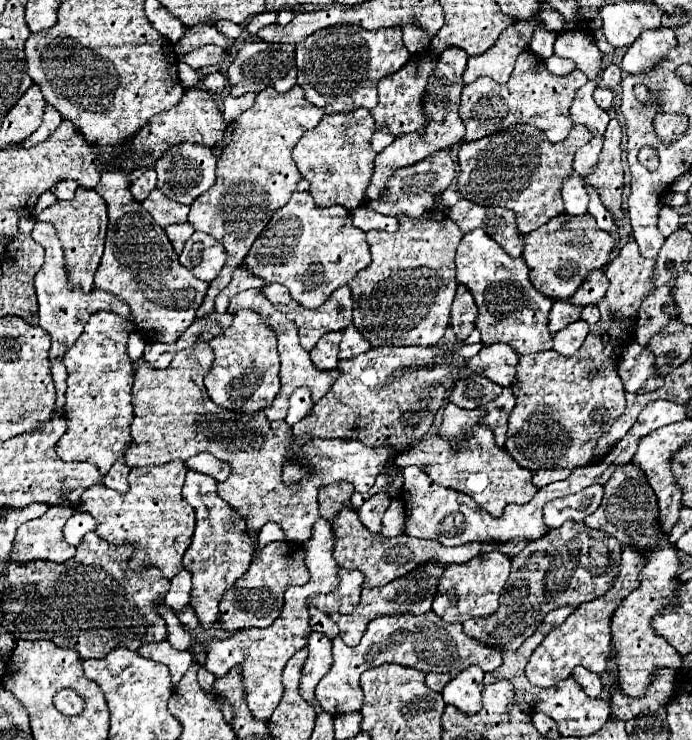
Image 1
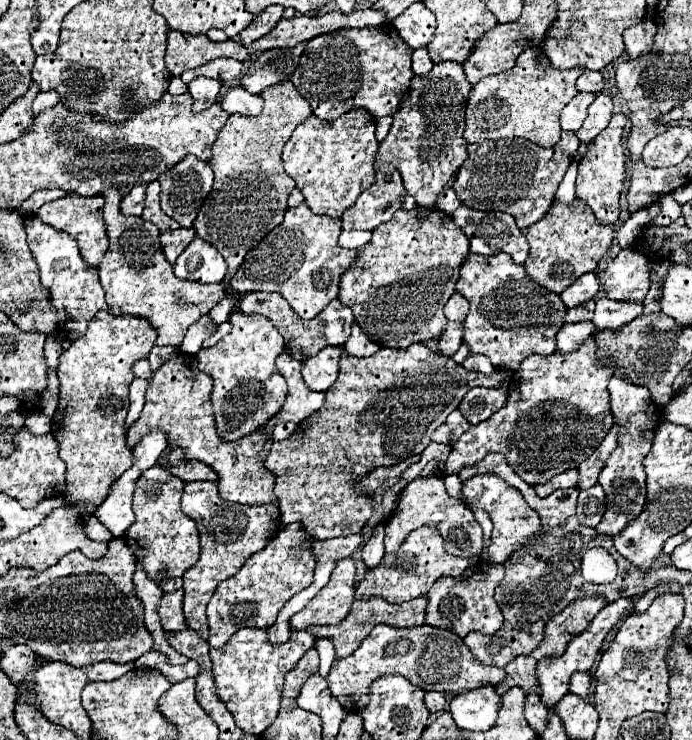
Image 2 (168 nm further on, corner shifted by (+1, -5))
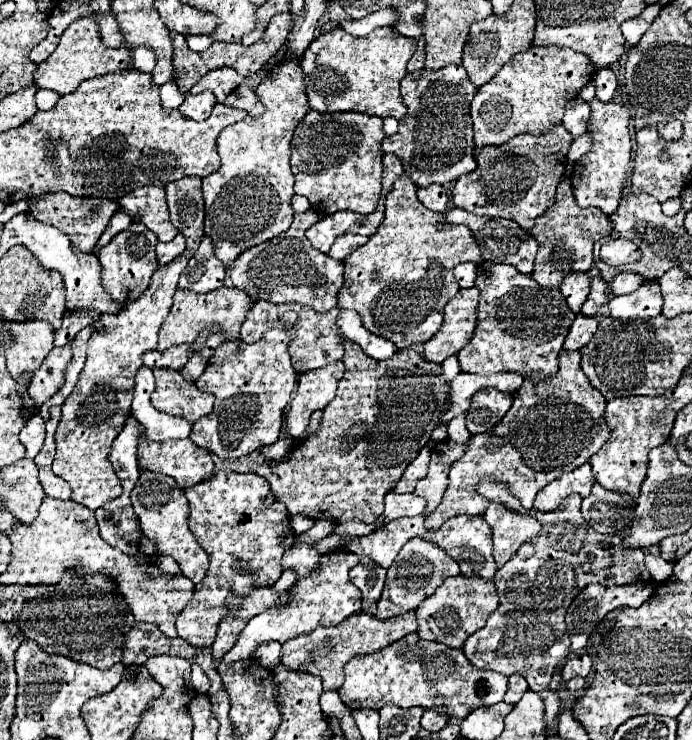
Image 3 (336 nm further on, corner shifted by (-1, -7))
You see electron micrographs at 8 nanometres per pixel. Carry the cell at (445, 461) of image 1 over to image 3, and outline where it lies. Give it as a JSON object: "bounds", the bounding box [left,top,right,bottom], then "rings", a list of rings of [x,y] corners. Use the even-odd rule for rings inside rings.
{"bounds":[484,502,542,568],"rings":[[[488,502],[484,520],[492,528],[494,560],[498,568],[502,568],[524,542],[536,538],[536,534],[540,534],[542,530],[536,518],[528,514],[518,514],[514,510],[506,510],[506,506],[498,502]]]}

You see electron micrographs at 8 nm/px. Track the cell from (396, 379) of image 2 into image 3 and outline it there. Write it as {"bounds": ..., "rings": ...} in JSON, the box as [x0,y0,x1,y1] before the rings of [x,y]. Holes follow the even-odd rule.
{"bounds":[256,340,450,524],"rings":[[[346,340],[346,354],[342,358],[346,372],[338,382],[334,400],[324,408],[318,430],[302,440],[294,442],[288,456],[272,462],[264,462],[256,468],[256,474],[266,478],[276,500],[284,502],[290,516],[306,516],[312,520],[330,520],[334,524],[364,522],[372,524],[384,510],[384,494],[388,494],[396,480],[400,480],[406,466],[428,444],[430,430],[436,428],[448,408],[450,382],[440,376],[438,364],[426,362],[416,350],[400,350],[388,360],[374,360],[366,356],[360,346]]]}

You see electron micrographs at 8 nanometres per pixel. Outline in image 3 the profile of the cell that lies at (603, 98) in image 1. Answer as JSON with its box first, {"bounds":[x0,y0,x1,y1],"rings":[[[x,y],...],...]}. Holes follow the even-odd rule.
{"bounds":[568,132,592,162],"rings":[[[586,132],[586,134],[580,134],[578,138],[574,138],[572,146],[570,146],[570,152],[568,152],[568,160],[570,162],[576,162],[580,156],[584,156],[592,146],[592,132]]]}

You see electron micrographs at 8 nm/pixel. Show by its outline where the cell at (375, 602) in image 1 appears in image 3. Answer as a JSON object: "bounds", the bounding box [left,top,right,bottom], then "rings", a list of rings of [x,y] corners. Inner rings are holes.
{"bounds":[280,610,418,690],"rings":[[[410,610],[408,614],[402,614],[400,618],[388,618],[388,622],[378,620],[368,612],[356,612],[338,626],[330,626],[330,628],[318,626],[312,634],[300,634],[300,636],[284,642],[280,662],[290,670],[306,670],[306,672],[318,674],[322,678],[324,690],[338,690],[344,680],[342,668],[350,658],[354,658],[358,654],[376,652],[376,650],[400,640],[402,636],[416,632],[416,628],[418,628],[418,622],[416,622],[414,610]]]}

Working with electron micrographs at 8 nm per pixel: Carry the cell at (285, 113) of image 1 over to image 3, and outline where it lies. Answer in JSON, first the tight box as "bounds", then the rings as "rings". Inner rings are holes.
{"bounds":[202,60,310,266],"rings":[[[296,60],[280,62],[274,68],[272,76],[264,76],[260,86],[256,88],[256,94],[262,98],[262,104],[266,112],[258,118],[244,118],[236,124],[230,124],[224,128],[218,136],[218,154],[222,158],[222,166],[206,176],[202,180],[202,190],[204,190],[204,200],[206,200],[206,218],[204,218],[204,234],[212,238],[216,256],[230,266],[234,258],[256,246],[262,244],[274,236],[280,236],[284,230],[290,228],[294,210],[290,206],[290,198],[294,196],[294,174],[290,170],[290,140],[292,132],[298,126],[298,122],[308,114],[310,106],[306,100],[306,86],[304,86],[304,76]]]}

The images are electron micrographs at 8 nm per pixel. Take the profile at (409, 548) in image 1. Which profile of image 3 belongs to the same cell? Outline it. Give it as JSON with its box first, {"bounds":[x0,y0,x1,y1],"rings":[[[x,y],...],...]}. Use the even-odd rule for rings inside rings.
{"bounds":[376,538,460,620],"rings":[[[410,538],[400,550],[400,560],[396,560],[388,568],[388,578],[386,578],[382,596],[376,602],[376,618],[386,620],[386,618],[394,618],[410,610],[416,610],[418,604],[444,582],[444,578],[458,576],[458,574],[460,570],[456,562],[444,550],[440,550],[440,546],[424,538]]]}

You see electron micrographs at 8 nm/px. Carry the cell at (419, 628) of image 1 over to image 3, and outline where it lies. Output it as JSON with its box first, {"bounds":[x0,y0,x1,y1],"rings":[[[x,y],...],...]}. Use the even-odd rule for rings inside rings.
{"bounds":[338,632,508,718],"rings":[[[416,632],[400,638],[398,642],[392,642],[392,646],[386,646],[384,650],[352,658],[346,662],[344,672],[346,678],[338,694],[350,710],[380,710],[384,704],[392,702],[400,708],[422,706],[448,716],[464,718],[474,708],[500,702],[508,688],[506,676],[472,666],[466,660],[462,648],[450,648],[440,642],[422,640]]]}

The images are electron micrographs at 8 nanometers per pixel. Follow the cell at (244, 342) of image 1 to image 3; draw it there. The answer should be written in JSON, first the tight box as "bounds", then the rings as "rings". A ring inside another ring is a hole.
{"bounds":[190,328,298,458],"rings":[[[282,328],[268,330],[254,344],[240,338],[236,342],[222,342],[210,358],[204,374],[196,380],[196,388],[216,396],[214,410],[194,422],[190,440],[222,458],[238,458],[276,442],[282,430],[282,414],[292,398],[296,378],[298,374],[292,368],[288,354],[288,336]]]}

